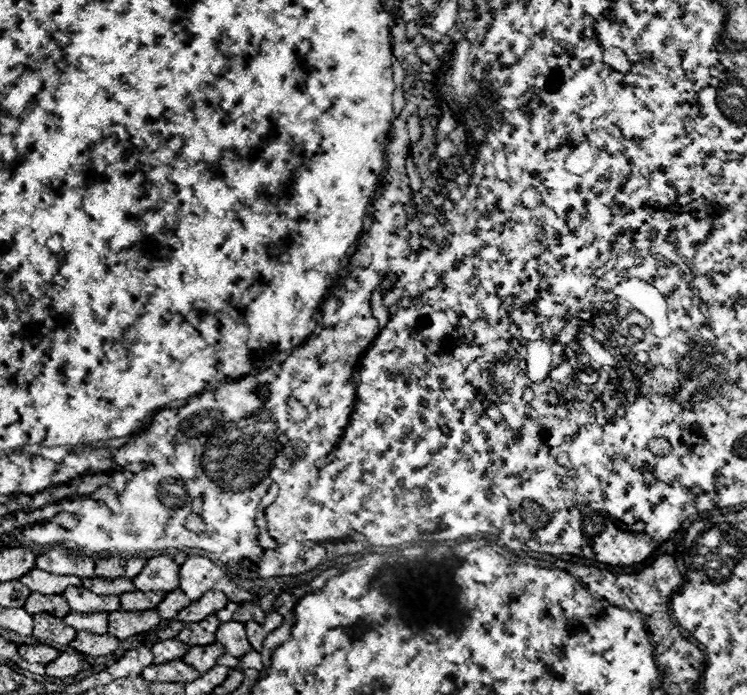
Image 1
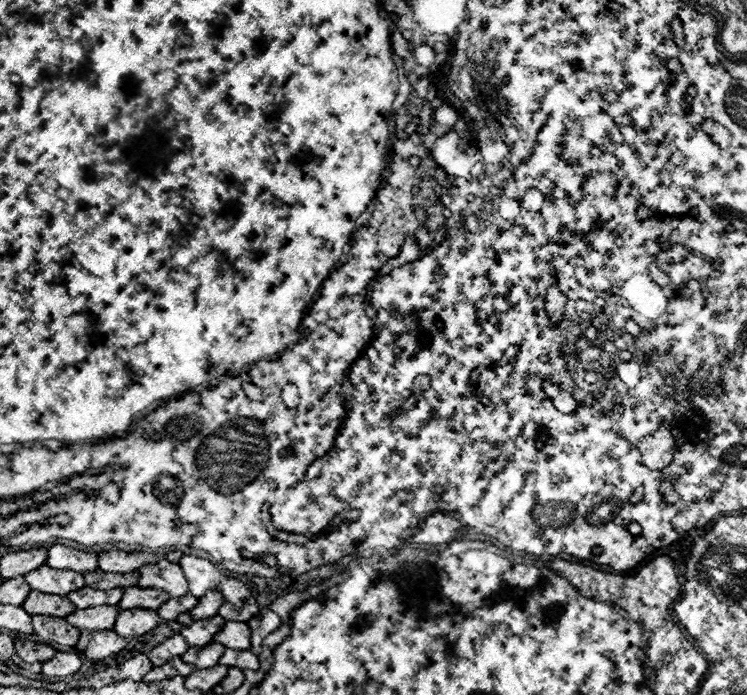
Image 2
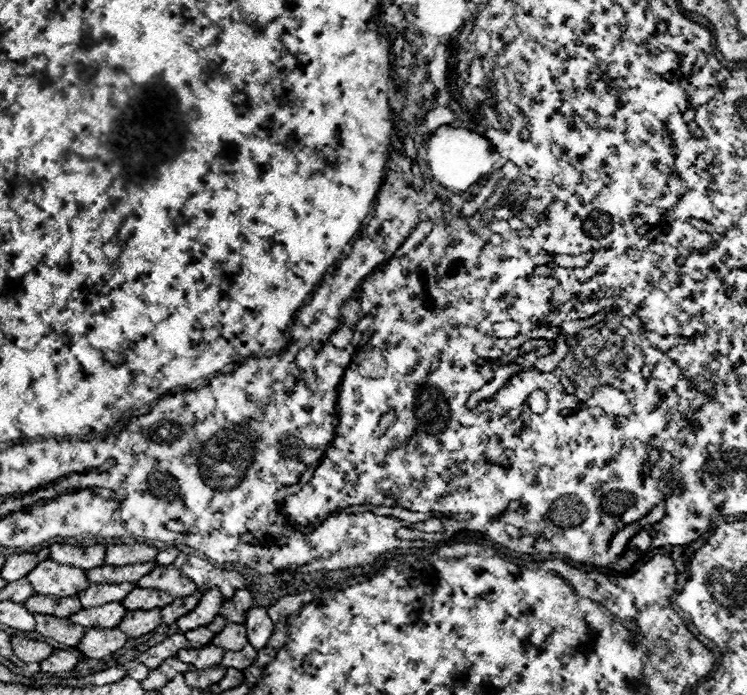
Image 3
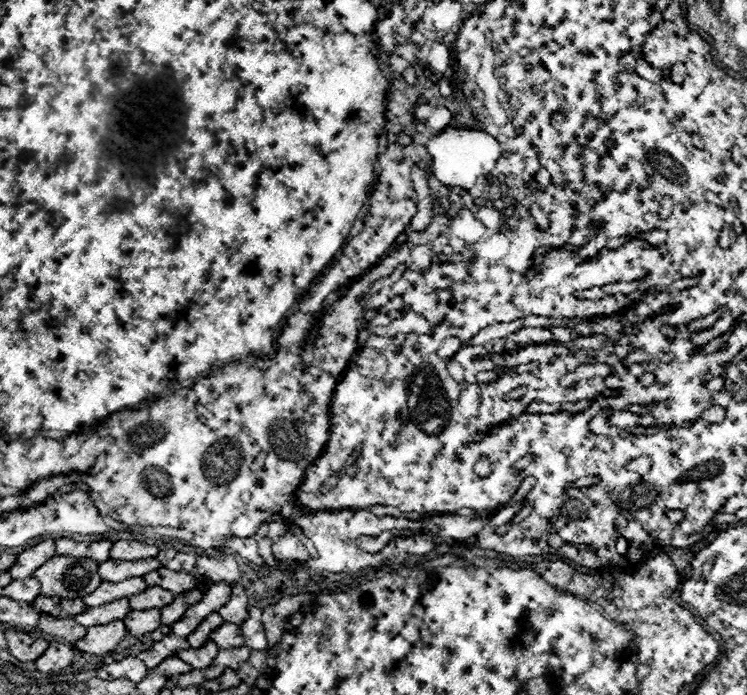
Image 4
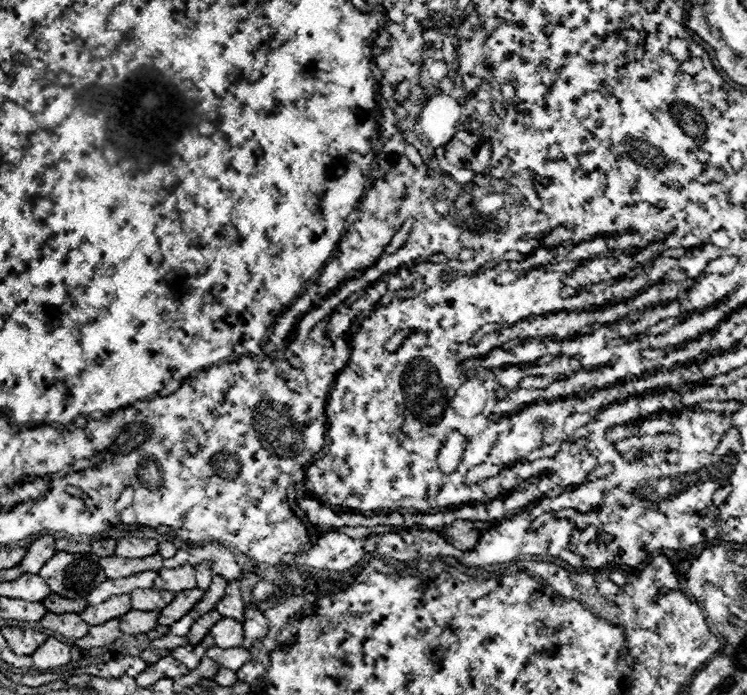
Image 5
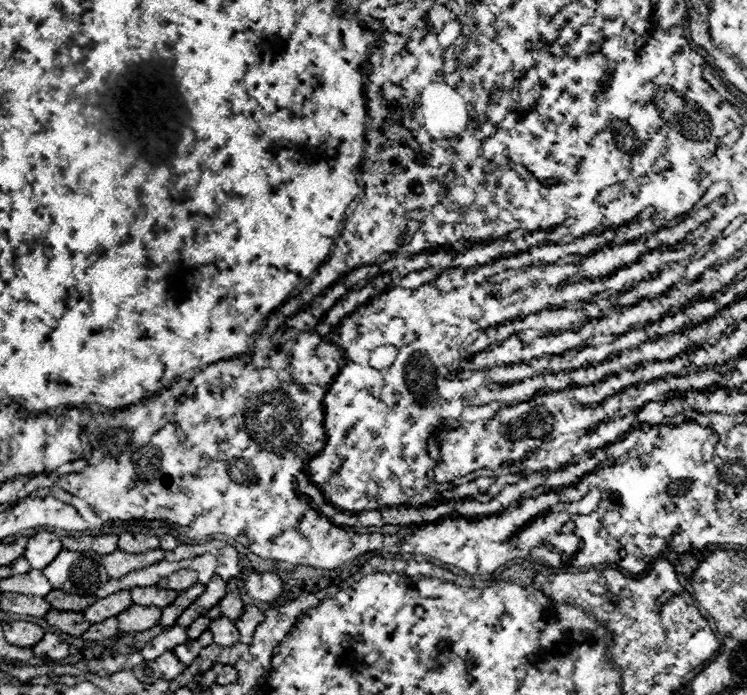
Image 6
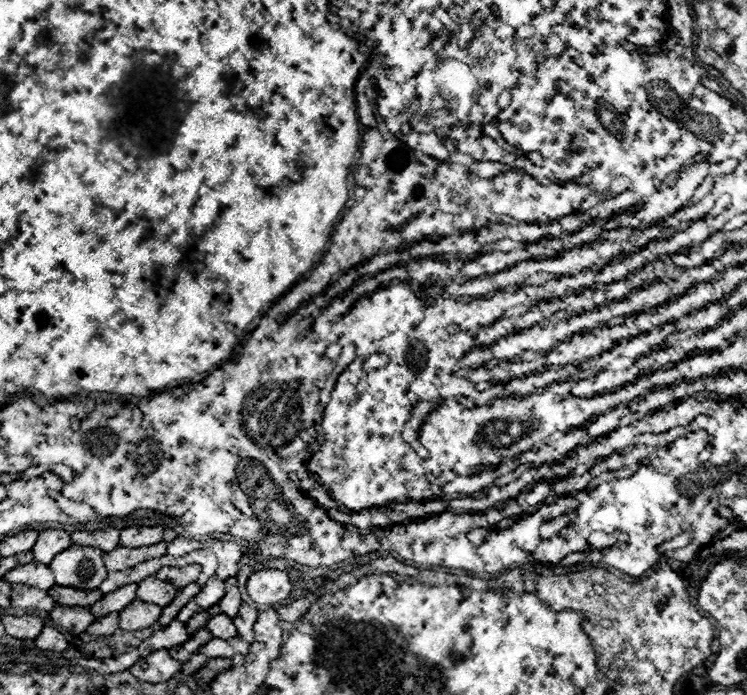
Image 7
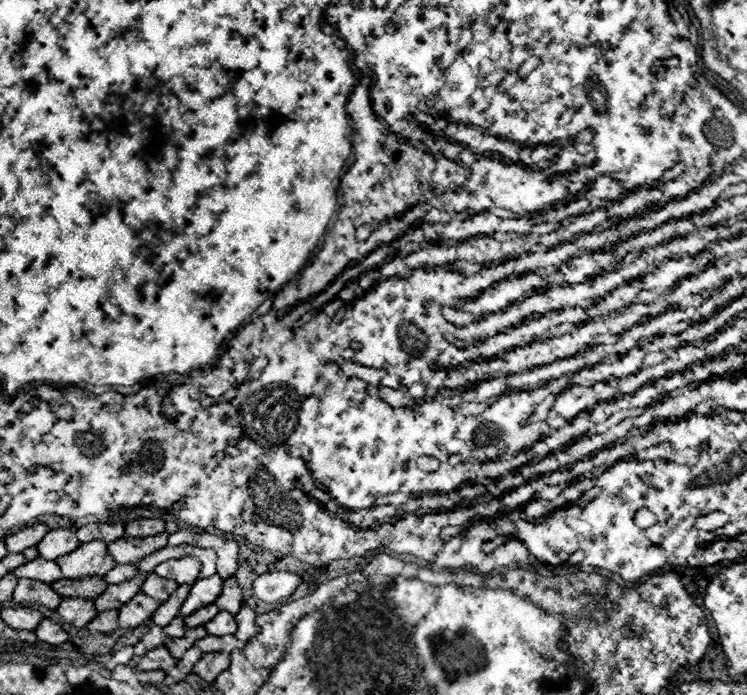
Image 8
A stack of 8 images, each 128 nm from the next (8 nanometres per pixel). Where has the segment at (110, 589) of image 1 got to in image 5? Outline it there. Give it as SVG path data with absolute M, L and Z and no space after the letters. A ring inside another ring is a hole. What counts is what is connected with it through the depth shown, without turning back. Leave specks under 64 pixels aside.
M152 554L152 558L100 558L100 566L106 572L108 578L116 580L116 578L128 578L132 574L138 572L146 572L146 570L160 570L162 568L162 556L160 554Z

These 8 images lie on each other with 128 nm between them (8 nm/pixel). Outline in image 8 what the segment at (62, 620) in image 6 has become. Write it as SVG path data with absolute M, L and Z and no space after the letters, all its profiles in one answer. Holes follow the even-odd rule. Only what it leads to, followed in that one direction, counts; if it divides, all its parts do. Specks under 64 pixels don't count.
M62 598L56 614L76 626L76 628L84 628L88 622L92 622L92 618L96 618L96 608L92 600L82 600L82 598Z

